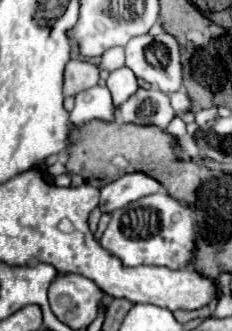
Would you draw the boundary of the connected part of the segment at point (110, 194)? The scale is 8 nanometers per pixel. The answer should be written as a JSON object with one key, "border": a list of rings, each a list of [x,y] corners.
{"border":[[[141,172],[125,174],[119,180],[101,188],[99,208],[101,208],[101,212],[111,214],[113,210],[127,206],[129,202],[135,202],[143,196],[149,196],[149,194],[155,194],[161,190],[163,190],[163,186],[147,174],[141,174]]]}

